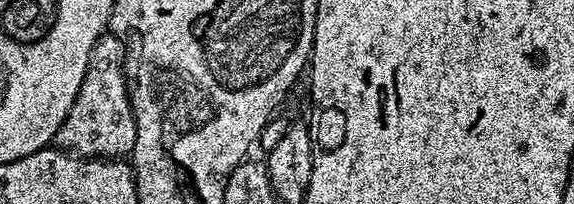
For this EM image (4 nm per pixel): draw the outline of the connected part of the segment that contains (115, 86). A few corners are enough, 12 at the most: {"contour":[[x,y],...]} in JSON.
{"contour":[[101,35],[57,148],[120,159],[136,144],[124,45]]}

